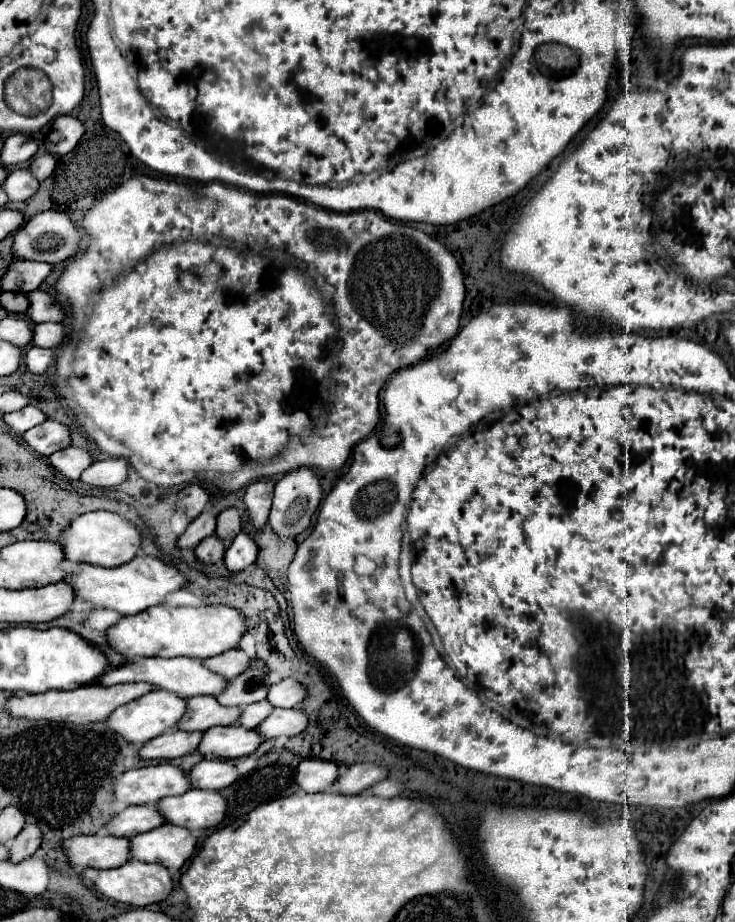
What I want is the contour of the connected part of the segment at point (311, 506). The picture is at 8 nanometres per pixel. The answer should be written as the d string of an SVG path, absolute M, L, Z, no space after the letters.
M300 467L288 475L284 475L274 489L274 501L272 501L272 511L270 511L270 527L278 535L278 539L288 539L288 537L298 537L304 529L310 527L312 515L316 513L318 505L322 499L322 489L318 483L318 477L312 473L308 467Z

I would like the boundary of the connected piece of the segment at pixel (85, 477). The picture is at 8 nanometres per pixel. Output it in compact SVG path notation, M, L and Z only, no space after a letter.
M106 459L96 461L82 473L82 483L92 487L116 487L126 479L128 463L126 459Z

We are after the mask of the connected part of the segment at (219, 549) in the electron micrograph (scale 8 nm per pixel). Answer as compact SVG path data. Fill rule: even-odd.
M212 535L212 537L204 539L204 541L194 549L194 555L196 555L196 559L202 561L202 563L218 563L218 561L222 561L224 551L226 551L224 541L218 539L216 535Z

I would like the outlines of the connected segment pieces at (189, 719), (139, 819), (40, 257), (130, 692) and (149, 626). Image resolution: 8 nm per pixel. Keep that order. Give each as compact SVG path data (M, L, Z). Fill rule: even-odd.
M192 697L186 701L186 713L176 725L180 731L208 731L216 725L234 725L242 707L222 707L216 697Z
M132 805L106 823L106 831L114 837L134 837L166 823L154 805Z
M44 211L34 215L24 227L20 227L14 235L12 235L12 251L16 253L18 259L26 259L26 261L46 261L50 265L56 265L60 261L66 261L70 257L74 257L76 253L84 251L84 247L88 245L82 231L68 219L66 213L58 213L58 211Z
M122 683L112 687L102 685L82 685L72 691L46 691L40 695L14 695L6 703L6 711L12 717L18 719L46 719L46 721L58 721L58 723L76 723L76 725L88 725L96 721L104 721L116 707L130 703L132 699L138 699L152 691L148 683Z
M156 605L136 615L122 617L116 625L108 627L106 641L108 645L124 655L126 659L136 657L194 657L206 659L220 655L228 649L234 649L240 637L246 631L244 615L224 605L206 605L206 607L168 607Z

